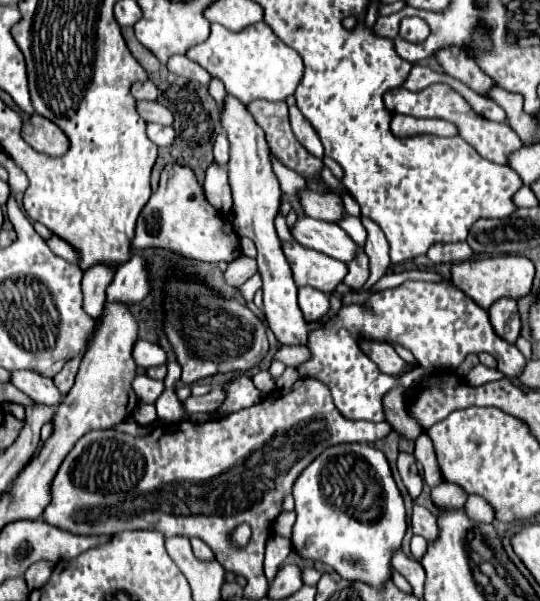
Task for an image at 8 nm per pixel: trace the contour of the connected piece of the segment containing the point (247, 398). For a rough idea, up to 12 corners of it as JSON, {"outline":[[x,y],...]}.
{"outline":[[246,374],[226,382],[216,412],[232,414],[262,398]]}

